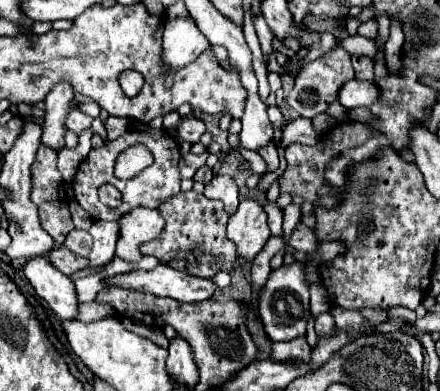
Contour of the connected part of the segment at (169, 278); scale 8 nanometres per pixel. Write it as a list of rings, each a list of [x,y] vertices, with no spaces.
[[[157,265],[153,271],[133,271],[127,275],[117,275],[105,281],[105,287],[125,287],[143,289],[159,297],[171,297],[177,301],[205,301],[211,299],[217,285],[209,279],[197,279],[187,273],[175,271],[167,265]]]

